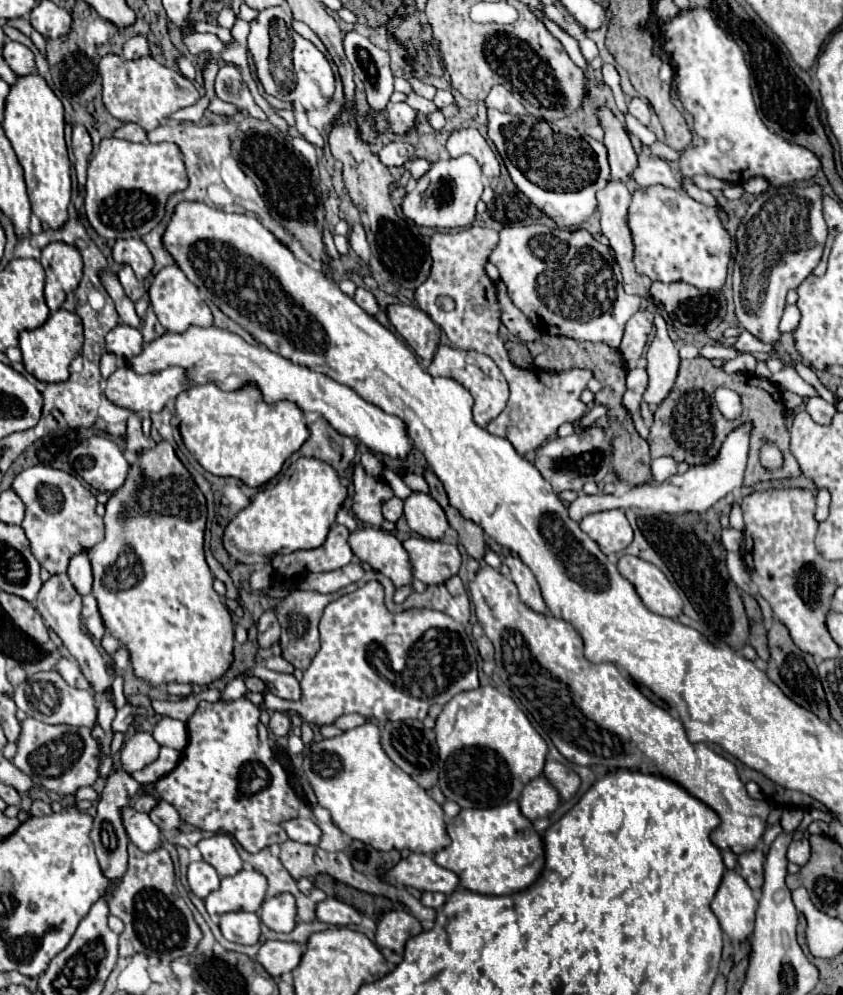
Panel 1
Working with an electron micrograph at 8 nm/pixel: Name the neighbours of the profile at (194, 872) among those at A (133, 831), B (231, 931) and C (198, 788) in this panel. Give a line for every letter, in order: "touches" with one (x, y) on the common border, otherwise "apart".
A: apart
B: apart
C: apart

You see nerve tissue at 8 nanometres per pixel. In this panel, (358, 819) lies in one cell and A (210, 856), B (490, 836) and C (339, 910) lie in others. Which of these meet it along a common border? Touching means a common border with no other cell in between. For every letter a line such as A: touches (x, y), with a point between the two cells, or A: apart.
A: apart
B: touches (447, 837)
C: apart

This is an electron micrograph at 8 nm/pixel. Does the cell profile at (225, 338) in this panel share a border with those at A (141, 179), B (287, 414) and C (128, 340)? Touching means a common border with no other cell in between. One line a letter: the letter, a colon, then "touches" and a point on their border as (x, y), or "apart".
A: apart
B: touches (258, 388)
C: touches (135, 354)

